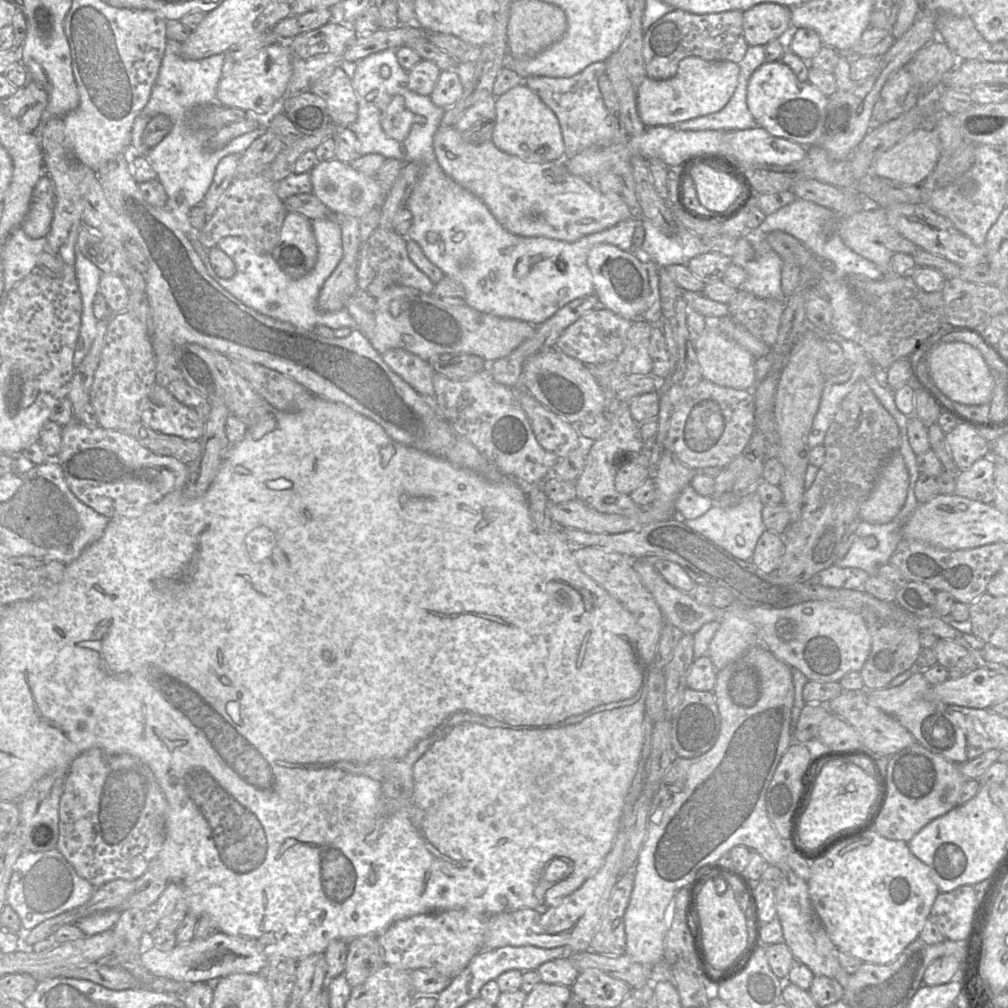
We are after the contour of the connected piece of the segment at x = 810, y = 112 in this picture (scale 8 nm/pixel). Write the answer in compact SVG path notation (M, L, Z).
M765 61L751 75L747 86L747 106L758 126L776 137L803 147L817 146L824 131L828 97L817 87L800 82L782 61Z

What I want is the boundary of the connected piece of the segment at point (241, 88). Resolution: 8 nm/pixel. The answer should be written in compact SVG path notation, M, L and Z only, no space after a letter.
M271 44L256 55L235 62L231 74L222 77L219 82L217 100L227 107L252 110L259 116L271 118L270 111L282 98L291 75L291 53L287 44Z

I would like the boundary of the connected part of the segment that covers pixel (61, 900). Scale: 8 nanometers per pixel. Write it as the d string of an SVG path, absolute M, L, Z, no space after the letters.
M55 848L45 852L28 852L24 851L17 859L12 875L6 890L6 904L15 910L18 914L23 932L29 932L39 924L43 923L44 919L55 917L52 915L56 912L62 912L80 904L90 888L86 884L90 883L80 877L73 866L66 860L61 852Z

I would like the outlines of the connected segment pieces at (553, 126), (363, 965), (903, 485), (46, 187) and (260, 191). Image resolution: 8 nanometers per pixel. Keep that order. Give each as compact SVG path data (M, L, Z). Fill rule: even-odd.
M523 82L496 97L496 123L492 134L495 146L528 163L562 161L565 146L560 123L555 113Z
M365 935L349 941L343 974L352 988L364 983L385 965L378 935Z
M898 449L884 464L875 486L859 510L859 518L873 524L891 522L903 507L909 488L909 472Z
M44 174L33 189L29 210L19 227L30 238L47 236L53 219L54 204L54 185L51 178Z
M269 167L253 178L234 179L216 211L208 218L199 232L200 243L210 250L227 236L242 237L257 251L271 254L279 243L287 210L275 191L276 182L271 179Z

